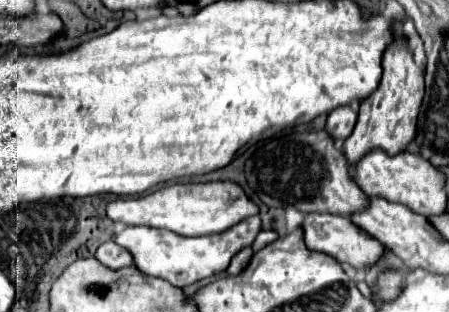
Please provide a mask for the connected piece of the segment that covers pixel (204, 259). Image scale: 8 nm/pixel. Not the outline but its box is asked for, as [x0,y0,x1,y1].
[114,215,262,287]

